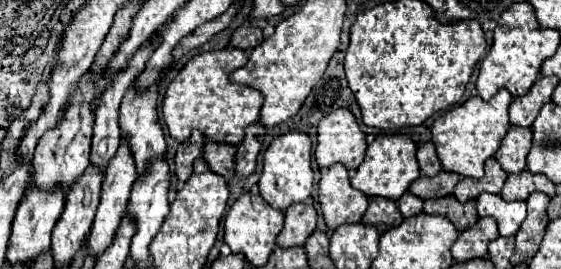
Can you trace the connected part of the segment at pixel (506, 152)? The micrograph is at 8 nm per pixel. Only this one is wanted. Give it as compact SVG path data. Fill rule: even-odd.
M513 125L501 147L497 149L495 153L495 159L501 163L501 167L507 171L507 173L519 173L525 169L525 157L527 157L527 151L531 149L531 129L527 127L517 127Z

